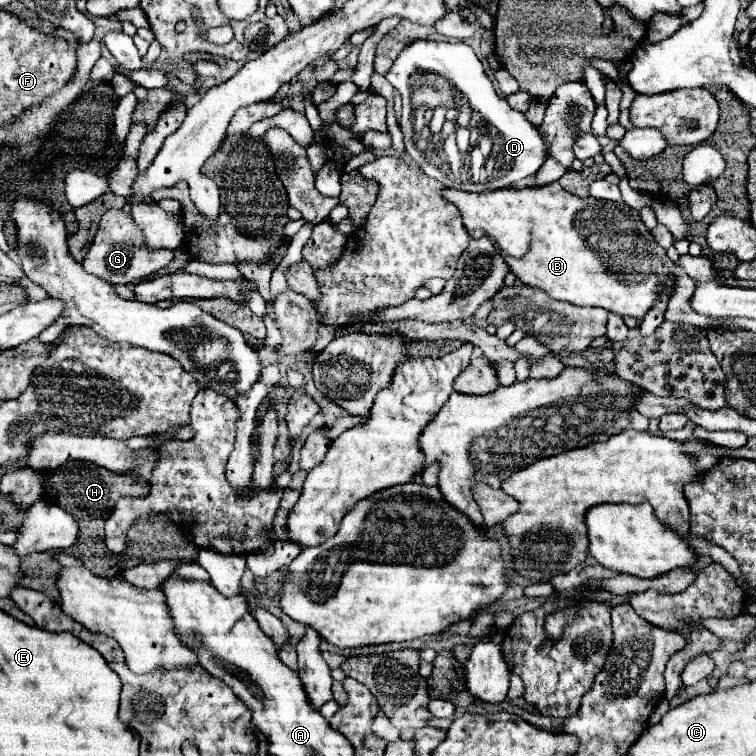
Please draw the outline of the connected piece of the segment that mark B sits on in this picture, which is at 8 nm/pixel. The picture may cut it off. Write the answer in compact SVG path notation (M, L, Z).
M551 183L551 185L543 185L543 187L523 187L523 189L509 187L509 189L499 189L499 191L495 189L495 191L483 191L483 193L467 193L467 191L457 191L457 189L447 189L447 191L443 191L443 197L447 197L447 201L457 205L457 209L461 211L463 223L473 233L473 237L487 235L495 243L497 251L507 261L507 265L517 275L517 279L521 279L529 287L537 287L537 289L545 291L549 297L553 297L557 301L565 301L565 303L579 305L579 307L603 307L603 309L607 309L611 313L617 313L617 315L623 315L623 317L629 315L629 317L633 317L637 321L643 321L643 317L655 305L657 295L665 287L673 287L675 285L675 275L673 275L675 263L667 257L665 249L655 243L655 237L651 235L651 231L647 227L643 227L643 221L641 221L639 213L635 209L631 209L629 205L625 205L625 203L609 203L609 201L599 201L599 199L593 199L593 197L585 197L583 199L583 197L573 195L573 193L567 193L559 183Z

